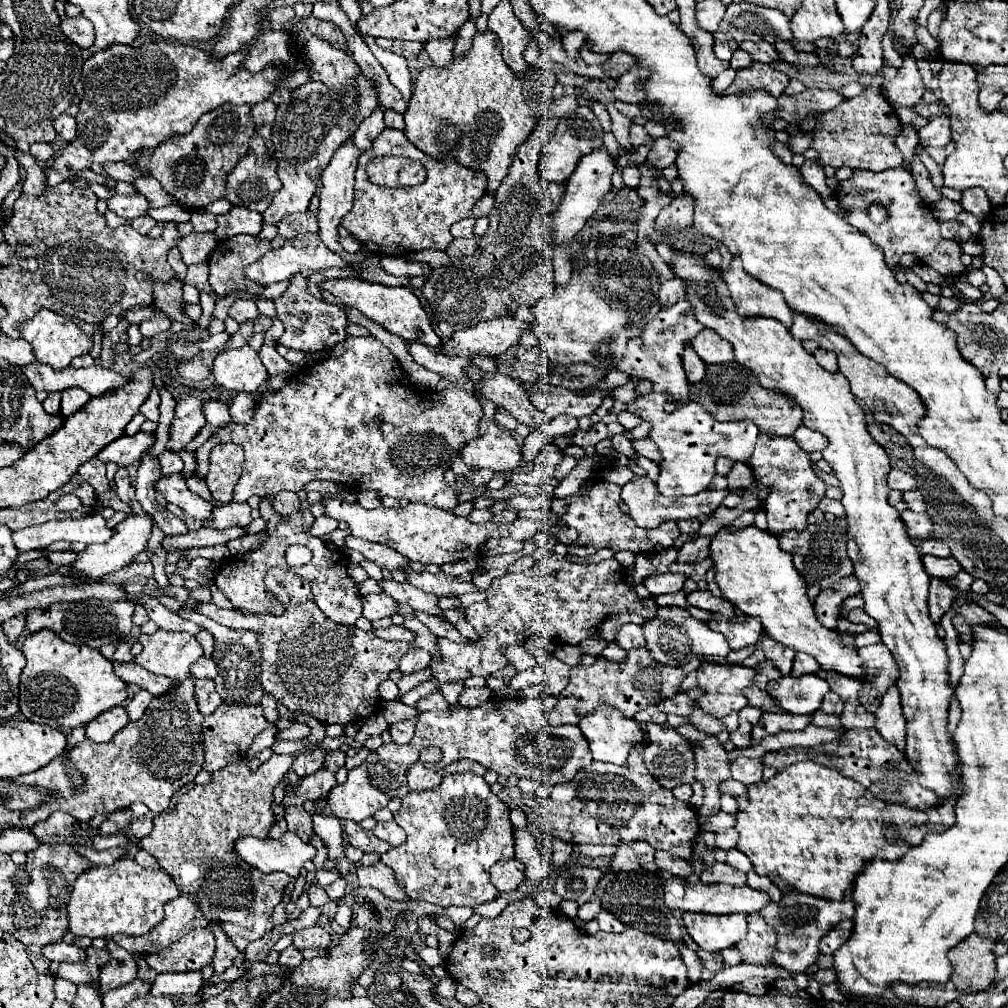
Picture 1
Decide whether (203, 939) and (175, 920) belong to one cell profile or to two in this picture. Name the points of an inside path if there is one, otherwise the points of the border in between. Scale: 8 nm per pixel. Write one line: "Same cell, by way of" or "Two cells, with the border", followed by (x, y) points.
Two cells, with the border (144, 956), (166, 950), (191, 930), (209, 927)

